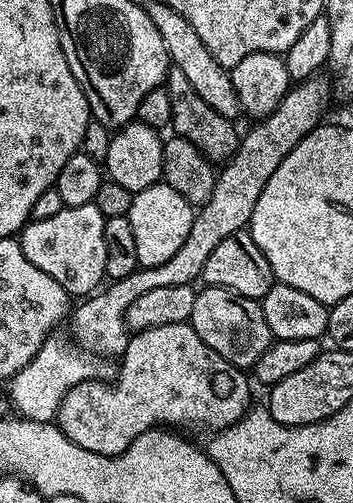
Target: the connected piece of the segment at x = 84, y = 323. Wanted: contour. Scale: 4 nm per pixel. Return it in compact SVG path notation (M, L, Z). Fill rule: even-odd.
M323 75L308 78L292 84L281 103L265 118L256 120L248 133L244 132L239 139L237 151L230 161L218 170L213 183L213 195L204 205L195 209L193 227L189 231L189 239L177 250L177 255L169 259L169 263L161 263L157 267L138 268L133 275L125 275L125 279L111 281L108 289L96 291L79 306L74 306L70 314L70 336L76 345L104 359L122 358L129 340L127 327L127 309L137 299L137 295L145 295L145 291L153 291L153 287L173 287L174 285L194 284L203 274L205 262L214 249L221 244L221 239L229 239L237 231L247 229L251 224L253 207L257 207L257 199L261 199L261 191L265 191L265 183L269 183L273 171L281 167L285 155L305 139L324 120L323 112L331 101L333 85Z

